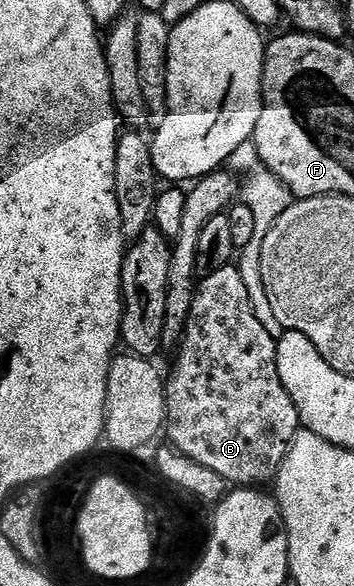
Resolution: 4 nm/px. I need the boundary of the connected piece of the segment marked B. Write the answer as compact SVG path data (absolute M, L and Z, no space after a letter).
M228 265L213 273L211 276L205 276L201 279L201 282L195 288L195 300L191 306L191 312L189 313L189 321L187 322L187 328L183 334L183 342L179 344L177 348L177 354L179 356L175 359L175 372L169 375L166 380L165 386L167 389L167 421L165 424L165 435L168 435L170 446L174 447L176 451L179 451L185 457L189 457L193 461L197 461L197 465L205 465L205 469L213 469L213 473L221 473L221 477L226 479L228 484L238 485L243 489L255 489L260 485L267 485L274 480L275 476L278 475L281 465L285 461L285 457L289 453L289 449L293 445L296 435L299 434L301 430L301 424L299 421L299 414L297 413L297 405L293 401L293 397L289 397L289 393L285 389L285 385L281 381L281 377L277 373L277 349L275 348L277 339L276 336L269 333L269 329L265 329L265 325L261 325L261 321L257 321L257 313L253 309L251 304L251 298L249 297L249 289L247 288L247 275L244 272L239 272L235 265Z

